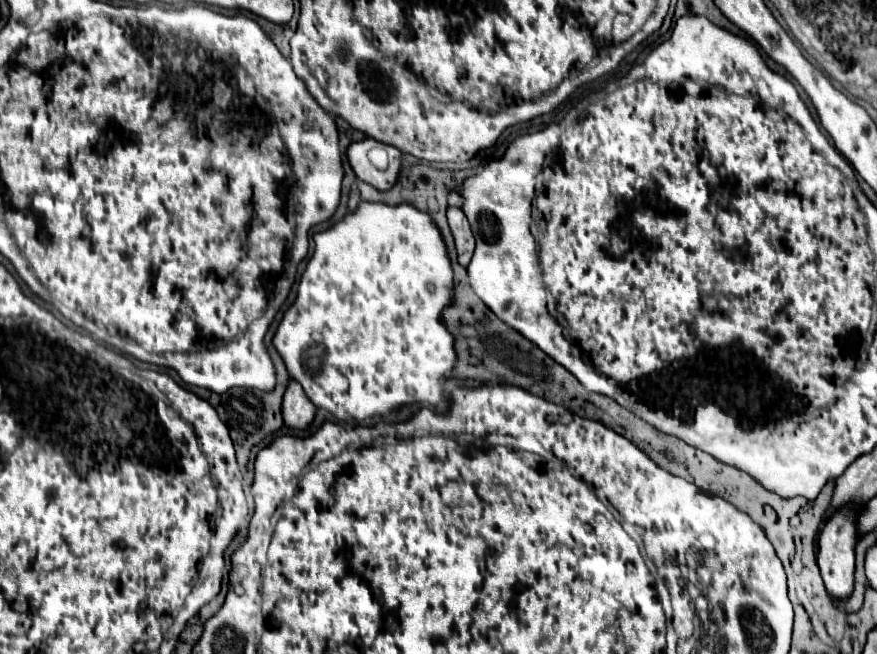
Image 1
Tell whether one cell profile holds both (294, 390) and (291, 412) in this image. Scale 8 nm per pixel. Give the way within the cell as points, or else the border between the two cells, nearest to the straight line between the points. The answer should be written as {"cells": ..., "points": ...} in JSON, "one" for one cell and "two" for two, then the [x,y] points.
{"cells":"one","points":[[289,411]]}

